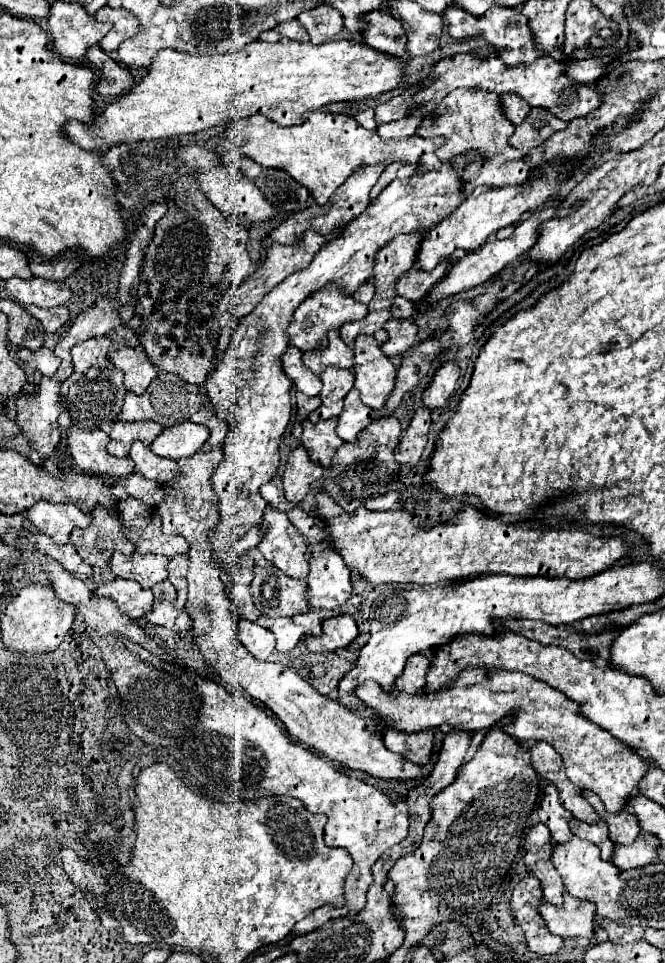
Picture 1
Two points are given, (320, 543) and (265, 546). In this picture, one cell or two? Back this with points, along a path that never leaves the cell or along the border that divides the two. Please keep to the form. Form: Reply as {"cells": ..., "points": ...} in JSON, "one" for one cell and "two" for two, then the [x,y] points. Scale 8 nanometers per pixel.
{"cells":"two","points":[[272,510],[283,510],[288,520],[300,530],[308,541],[309,574],[306,580]]}

